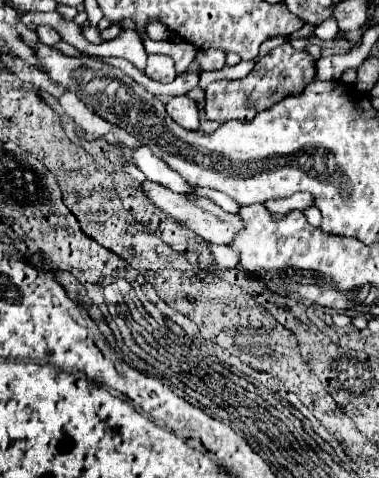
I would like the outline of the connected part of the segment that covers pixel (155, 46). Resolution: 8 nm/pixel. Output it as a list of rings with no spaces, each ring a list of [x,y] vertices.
[[[145,36],[143,45],[147,54],[165,54],[171,56],[175,62],[177,74],[181,74],[183,70],[189,68],[189,64],[193,62],[193,58],[197,56],[199,50],[195,50],[195,46],[187,44],[187,42],[172,42],[169,40],[153,41]]]

